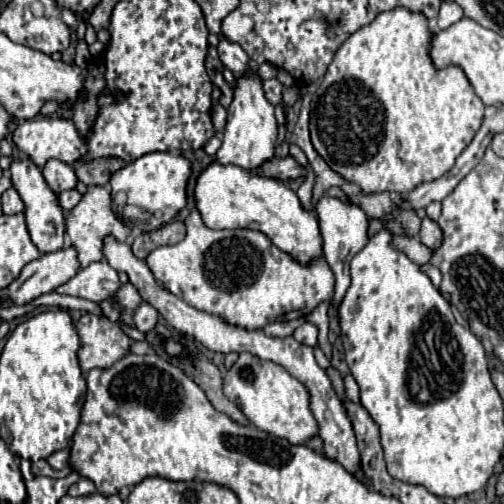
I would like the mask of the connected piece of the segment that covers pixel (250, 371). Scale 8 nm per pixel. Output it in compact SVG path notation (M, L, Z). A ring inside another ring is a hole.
M247 352L239 354L225 376L225 394L241 408L253 426L277 438L285 438L295 446L307 444L319 434L319 424L311 412L309 390L275 362L263 362Z

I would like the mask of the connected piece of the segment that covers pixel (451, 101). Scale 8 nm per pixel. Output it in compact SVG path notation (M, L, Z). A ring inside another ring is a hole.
M393 8L379 14L371 24L359 28L337 50L327 74L311 102L311 142L317 154L345 180L361 186L365 194L401 192L407 194L423 182L441 178L455 158L467 148L483 122L483 102L473 92L465 72L451 64L437 70L429 56L429 20L421 12Z

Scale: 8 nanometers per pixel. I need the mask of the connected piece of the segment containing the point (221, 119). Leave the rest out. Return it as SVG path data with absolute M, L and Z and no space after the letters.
M217 104L213 106L211 116L213 116L213 126L215 126L215 132L223 132L227 122L227 110Z

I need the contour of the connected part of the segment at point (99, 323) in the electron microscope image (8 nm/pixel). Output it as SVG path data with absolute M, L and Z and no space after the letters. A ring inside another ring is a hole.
M97 314L81 316L77 332L81 338L77 356L83 372L93 368L111 368L117 360L131 354L131 346L135 344L117 322Z

